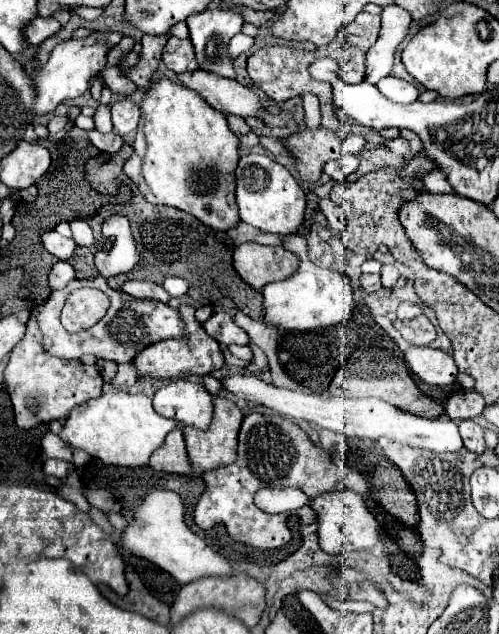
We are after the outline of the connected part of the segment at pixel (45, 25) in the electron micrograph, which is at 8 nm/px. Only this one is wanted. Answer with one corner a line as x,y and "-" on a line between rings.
36,17
36,23
28,27
28,43
40,45
44,39
56,35
60,31
60,23
54,17

